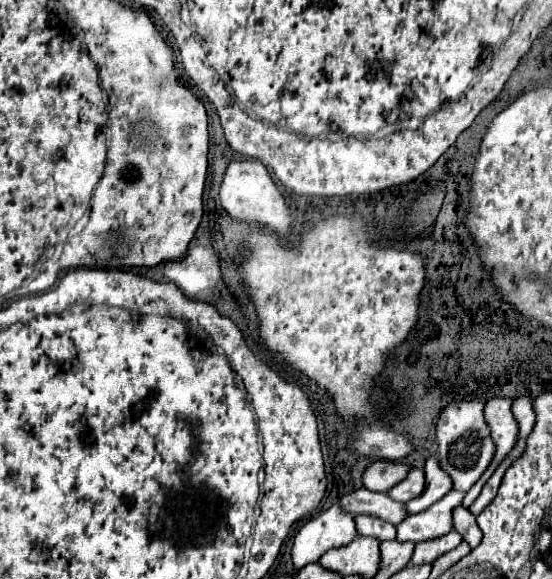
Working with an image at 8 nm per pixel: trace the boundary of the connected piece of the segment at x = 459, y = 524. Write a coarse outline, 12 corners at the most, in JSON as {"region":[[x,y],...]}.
{"region":[[455,508],[453,528],[463,540],[477,548],[481,530],[475,516],[463,508]]}

